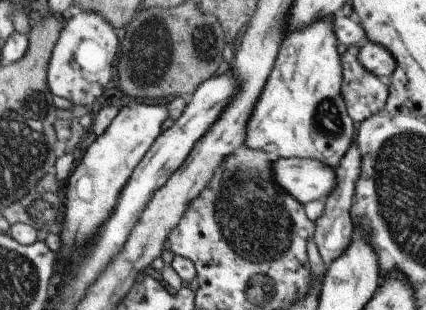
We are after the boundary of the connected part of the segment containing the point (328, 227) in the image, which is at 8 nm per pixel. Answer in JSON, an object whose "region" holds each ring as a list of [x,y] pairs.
{"region":[[[351,144],[341,160],[339,160],[339,166],[336,167],[335,188],[333,192],[323,199],[324,210],[322,216],[314,223],[314,242],[317,245],[317,251],[323,261],[323,265],[326,268],[335,258],[339,258],[343,254],[345,248],[349,246],[349,242],[352,239],[352,226],[349,220],[349,206],[353,199],[353,186],[355,186],[355,180],[359,176],[359,160],[361,160],[361,154],[357,150],[357,144]]]}

